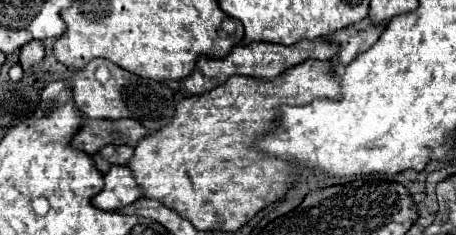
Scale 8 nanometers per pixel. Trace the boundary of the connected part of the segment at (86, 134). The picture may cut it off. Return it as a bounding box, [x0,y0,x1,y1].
[71,118,149,156]

